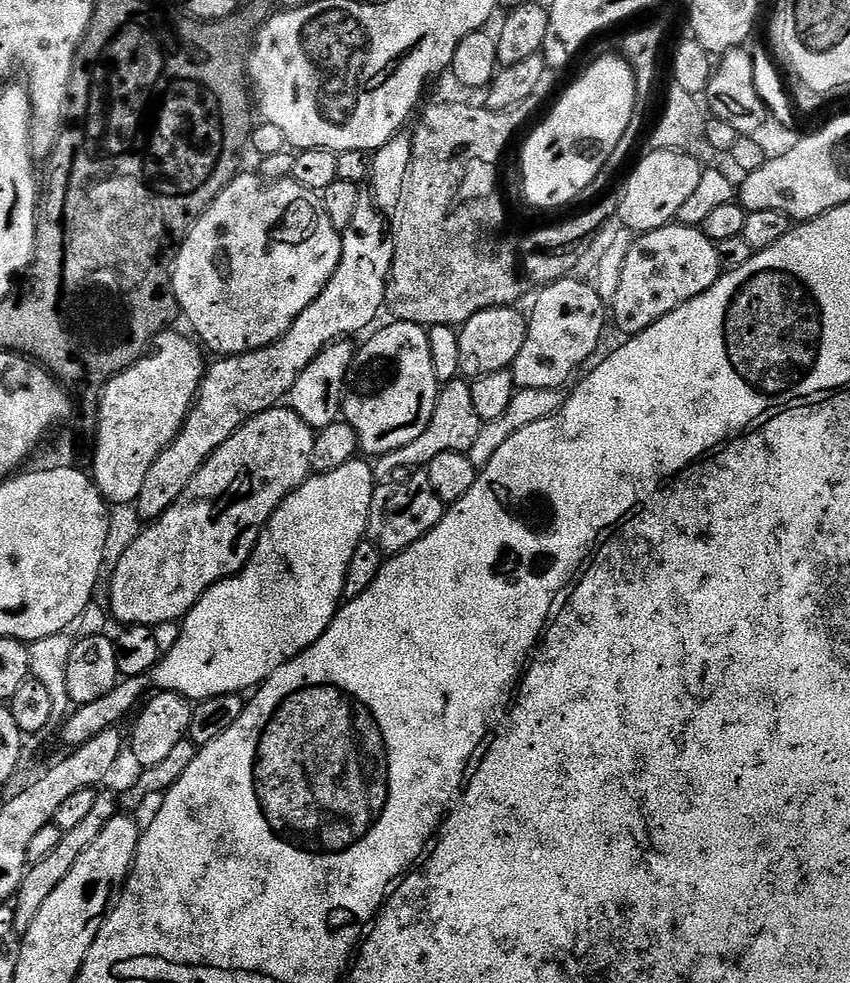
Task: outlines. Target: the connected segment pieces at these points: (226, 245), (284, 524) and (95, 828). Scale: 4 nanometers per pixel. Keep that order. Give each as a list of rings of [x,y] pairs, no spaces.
[[[252,171],[253,173],[246,172],[237,174],[224,187],[222,194],[218,194],[218,198],[214,198],[212,205],[201,214],[199,220],[196,221],[196,225],[189,230],[184,243],[176,249],[174,259],[170,264],[172,289],[176,295],[179,311],[182,313],[182,316],[188,319],[189,326],[196,331],[197,337],[195,336],[195,339],[209,353],[211,353],[210,351],[217,352],[215,355],[220,358],[241,356],[244,352],[257,352],[258,349],[274,343],[278,337],[290,331],[292,323],[298,318],[298,314],[302,314],[302,310],[306,310],[306,306],[310,306],[310,302],[314,302],[314,298],[318,298],[318,294],[322,294],[322,290],[330,282],[330,278],[334,274],[342,254],[341,233],[330,222],[330,216],[326,214],[321,197],[317,193],[298,186],[298,182],[294,182],[290,178],[271,181],[255,171]]]
[[[357,458],[346,462],[346,466],[338,466],[338,470],[329,472],[317,472],[309,475],[303,484],[290,493],[287,498],[274,510],[274,514],[269,518],[267,526],[260,533],[260,541],[256,543],[256,549],[252,551],[252,557],[245,564],[241,572],[234,576],[227,576],[225,580],[219,580],[194,607],[188,611],[180,624],[180,637],[178,642],[168,652],[163,653],[160,657],[160,665],[150,673],[153,689],[161,692],[173,692],[179,696],[185,696],[189,702],[199,702],[218,698],[219,696],[234,696],[237,694],[248,694],[260,687],[264,681],[271,678],[286,662],[290,662],[298,654],[302,654],[330,626],[330,622],[336,616],[342,607],[344,600],[344,583],[346,582],[346,570],[350,566],[350,558],[354,558],[354,550],[360,541],[365,539],[368,530],[368,515],[370,514],[370,502],[372,501],[372,490],[374,481],[372,481],[372,468],[369,461],[364,458]]]
[[[97,791],[96,801],[90,810],[90,815],[79,826],[74,826],[74,830],[61,835],[58,846],[54,848],[54,854],[50,854],[42,862],[31,865],[27,874],[22,878],[20,891],[14,897],[17,933],[23,934],[28,931],[30,926],[34,926],[34,918],[38,918],[42,905],[46,903],[46,898],[50,898],[50,894],[54,894],[54,890],[58,890],[58,886],[62,886],[62,878],[66,878],[66,874],[70,874],[74,862],[78,862],[78,858],[82,858],[82,854],[86,854],[86,850],[90,850],[91,844],[98,839],[98,834],[102,834],[102,830],[106,830],[106,822],[110,822],[118,814],[115,794],[103,791]]]

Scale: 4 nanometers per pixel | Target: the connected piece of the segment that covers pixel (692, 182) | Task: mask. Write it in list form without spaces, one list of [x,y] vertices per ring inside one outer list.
[[[657,152],[647,153],[640,160],[640,165],[628,176],[628,185],[624,192],[619,193],[620,211],[618,220],[625,228],[629,228],[634,234],[653,232],[662,226],[673,223],[676,220],[678,210],[694,194],[698,187],[702,171],[701,161],[686,155],[684,152]]]

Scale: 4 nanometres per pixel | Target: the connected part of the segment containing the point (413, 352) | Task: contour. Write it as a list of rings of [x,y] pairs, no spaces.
[[[405,320],[391,323],[385,328],[377,327],[371,333],[373,336],[358,348],[354,356],[354,368],[357,373],[360,371],[360,377],[356,380],[356,389],[353,392],[351,389],[342,401],[343,419],[352,427],[354,434],[358,434],[360,452],[368,458],[379,458],[394,450],[402,450],[410,446],[414,438],[422,438],[422,430],[430,426],[436,399],[440,396],[441,385],[434,374],[434,358],[430,358],[428,328]]]

